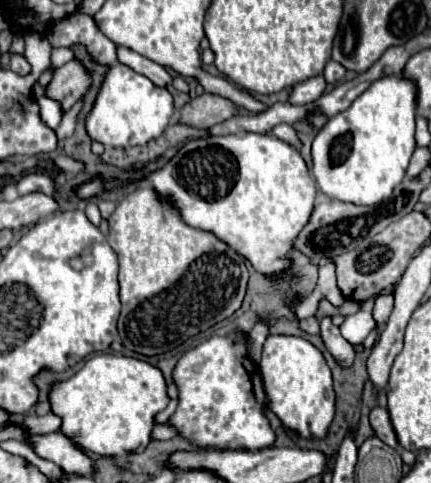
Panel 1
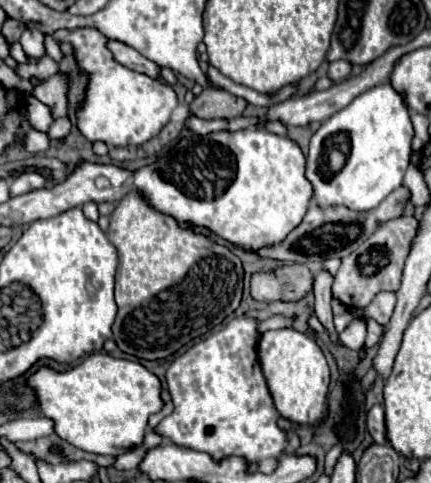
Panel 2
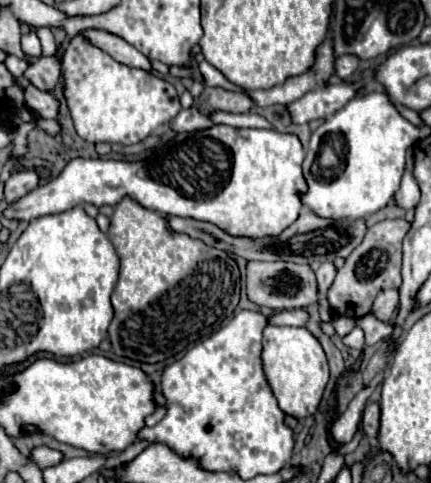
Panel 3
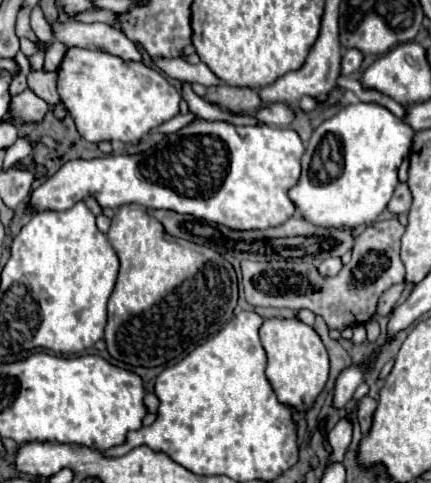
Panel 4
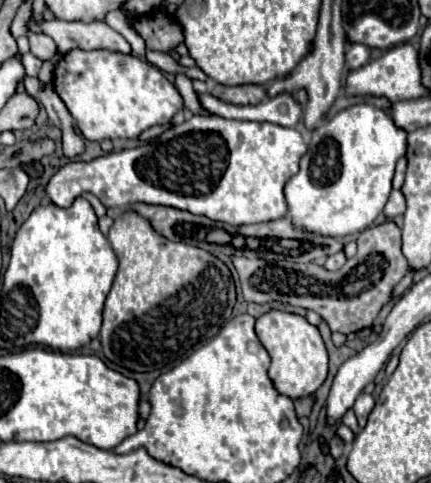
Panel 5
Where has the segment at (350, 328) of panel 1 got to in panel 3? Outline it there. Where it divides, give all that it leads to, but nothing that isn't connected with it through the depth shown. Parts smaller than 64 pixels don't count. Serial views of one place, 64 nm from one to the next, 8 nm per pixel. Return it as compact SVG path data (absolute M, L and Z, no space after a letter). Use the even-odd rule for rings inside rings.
M358 325L354 326L354 330L350 334L346 334L342 340L348 348L354 348L354 350L362 350L365 346L365 335Z

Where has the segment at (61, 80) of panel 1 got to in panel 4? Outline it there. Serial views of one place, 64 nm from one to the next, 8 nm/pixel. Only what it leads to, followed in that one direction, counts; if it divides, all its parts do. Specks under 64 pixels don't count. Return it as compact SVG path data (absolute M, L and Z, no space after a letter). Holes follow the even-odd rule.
M26 88L22 94L18 94L10 108L14 110L14 114L18 116L18 122L40 122L44 118L44 114L50 110L50 106L46 104L46 100L42 100L40 96L36 96L30 88Z

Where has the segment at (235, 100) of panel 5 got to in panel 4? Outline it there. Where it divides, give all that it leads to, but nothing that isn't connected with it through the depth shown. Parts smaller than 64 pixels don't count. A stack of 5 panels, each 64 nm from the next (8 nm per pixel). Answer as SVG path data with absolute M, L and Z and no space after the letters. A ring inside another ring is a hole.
M226 84L212 86L206 90L204 96L206 102L216 104L220 108L226 108L230 112L254 112L262 102L258 98L258 92L252 88L232 88Z

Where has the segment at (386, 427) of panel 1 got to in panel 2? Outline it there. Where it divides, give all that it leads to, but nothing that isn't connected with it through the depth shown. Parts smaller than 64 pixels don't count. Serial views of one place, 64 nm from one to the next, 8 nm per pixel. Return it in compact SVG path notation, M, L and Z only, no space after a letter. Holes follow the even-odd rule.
M372 406L366 418L366 426L370 436L374 438L376 444L388 444L388 436L386 436L386 416L384 416L384 408L382 406Z

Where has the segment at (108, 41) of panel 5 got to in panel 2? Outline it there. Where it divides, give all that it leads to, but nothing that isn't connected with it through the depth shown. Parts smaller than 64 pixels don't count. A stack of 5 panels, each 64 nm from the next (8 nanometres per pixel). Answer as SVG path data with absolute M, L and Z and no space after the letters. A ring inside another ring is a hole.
M110 40L110 42L108 42L108 48L112 50L114 58L116 58L122 66L132 68L132 70L136 70L136 72L142 72L142 74L146 74L146 76L150 76L150 78L154 78L154 80L160 78L160 70L162 70L162 68L160 68L158 64L154 64L152 60L144 58L144 56L142 56L140 52L136 52L134 48L130 48L130 46L122 44L122 42L116 42L116 40Z

